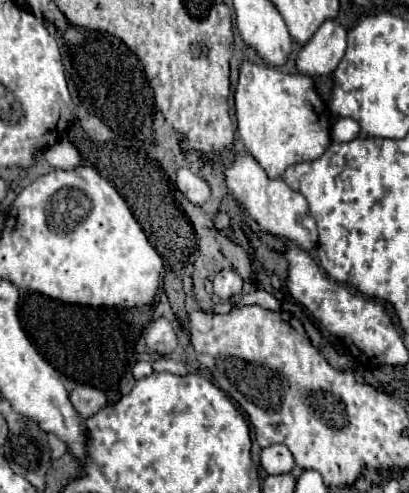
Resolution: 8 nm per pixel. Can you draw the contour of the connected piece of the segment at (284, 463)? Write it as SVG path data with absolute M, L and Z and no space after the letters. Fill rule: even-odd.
M275 444L275 446L267 446L261 452L261 466L267 474L271 476L279 476L279 474L289 474L295 466L291 452L287 450L287 446L283 444Z

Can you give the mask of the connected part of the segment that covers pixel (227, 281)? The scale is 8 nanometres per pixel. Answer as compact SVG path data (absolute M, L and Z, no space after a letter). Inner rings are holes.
M223 270L223 272L215 274L215 278L213 278L213 292L223 302L231 302L231 300L239 298L241 290L243 290L243 280L233 270Z

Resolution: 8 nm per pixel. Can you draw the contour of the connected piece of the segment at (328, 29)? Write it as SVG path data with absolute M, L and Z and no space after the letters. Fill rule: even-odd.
M327 20L299 50L295 58L295 68L307 76L331 74L345 54L345 44L347 32L335 20Z

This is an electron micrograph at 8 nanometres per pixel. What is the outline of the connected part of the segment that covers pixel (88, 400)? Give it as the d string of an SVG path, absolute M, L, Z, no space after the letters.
M78 384L69 398L81 418L89 418L107 405L105 394L93 386L87 386L87 384Z

